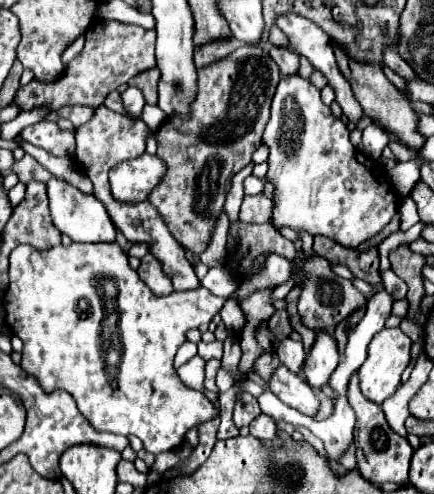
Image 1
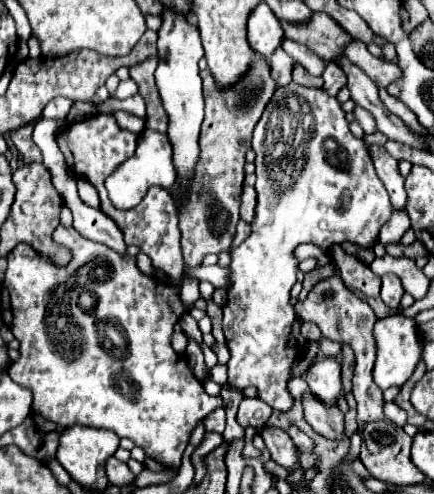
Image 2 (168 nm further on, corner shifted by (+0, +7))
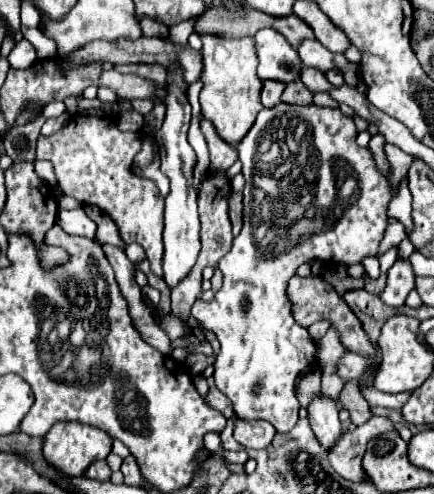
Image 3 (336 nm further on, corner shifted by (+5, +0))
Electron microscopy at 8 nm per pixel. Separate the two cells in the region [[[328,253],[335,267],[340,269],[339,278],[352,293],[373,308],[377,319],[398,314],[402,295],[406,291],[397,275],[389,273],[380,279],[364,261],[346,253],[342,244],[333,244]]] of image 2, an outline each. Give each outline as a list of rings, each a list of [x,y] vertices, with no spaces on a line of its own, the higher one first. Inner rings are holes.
[[[333,244],[328,248],[328,253],[335,267],[340,269],[340,279],[352,293],[356,293],[373,308],[377,319],[388,315],[398,314],[399,309],[388,310],[380,297],[381,279],[367,265],[355,255],[346,253],[342,244]]]
[[[392,273],[383,275],[380,284],[380,297],[388,310],[400,308],[400,301],[405,292],[404,285],[401,284],[397,275]]]

